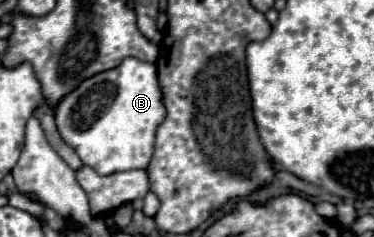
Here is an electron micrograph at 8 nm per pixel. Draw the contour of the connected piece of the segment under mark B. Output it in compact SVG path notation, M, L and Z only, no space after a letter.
M126 57L118 67L84 79L50 109L60 137L98 175L146 169L154 153L154 135L166 117L154 63Z

